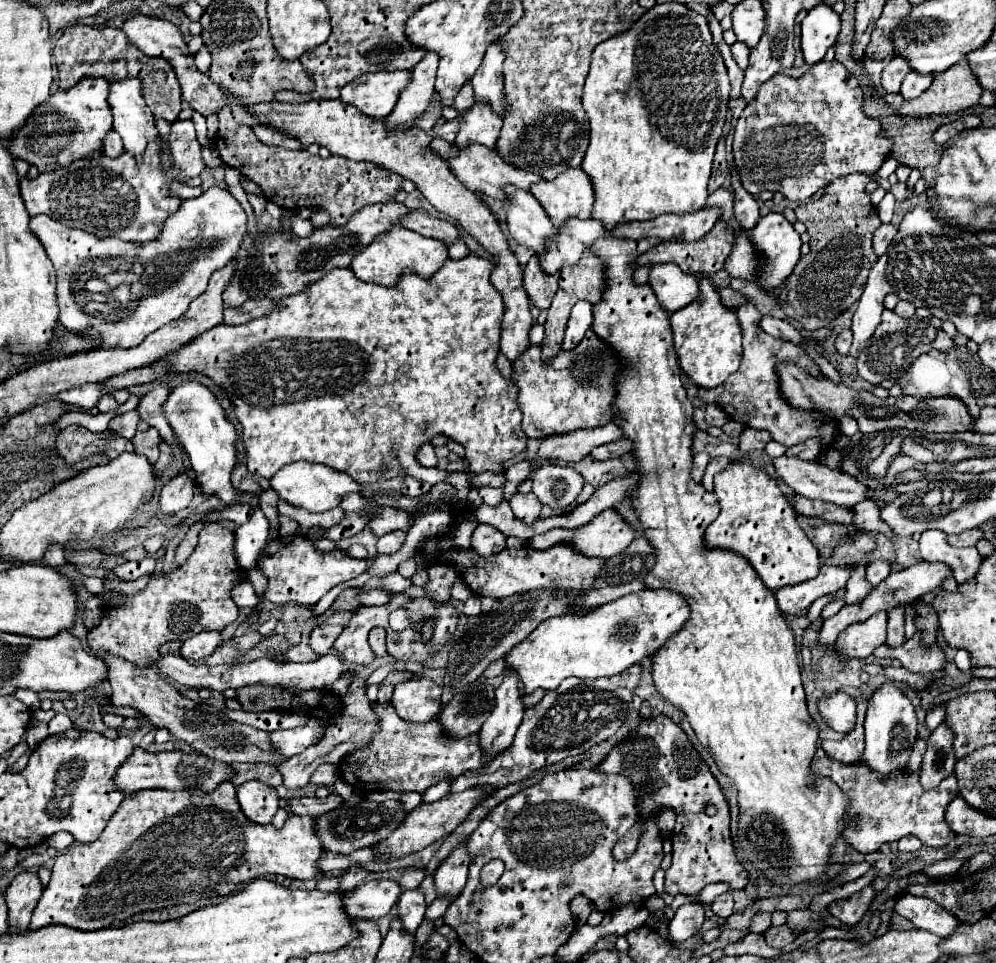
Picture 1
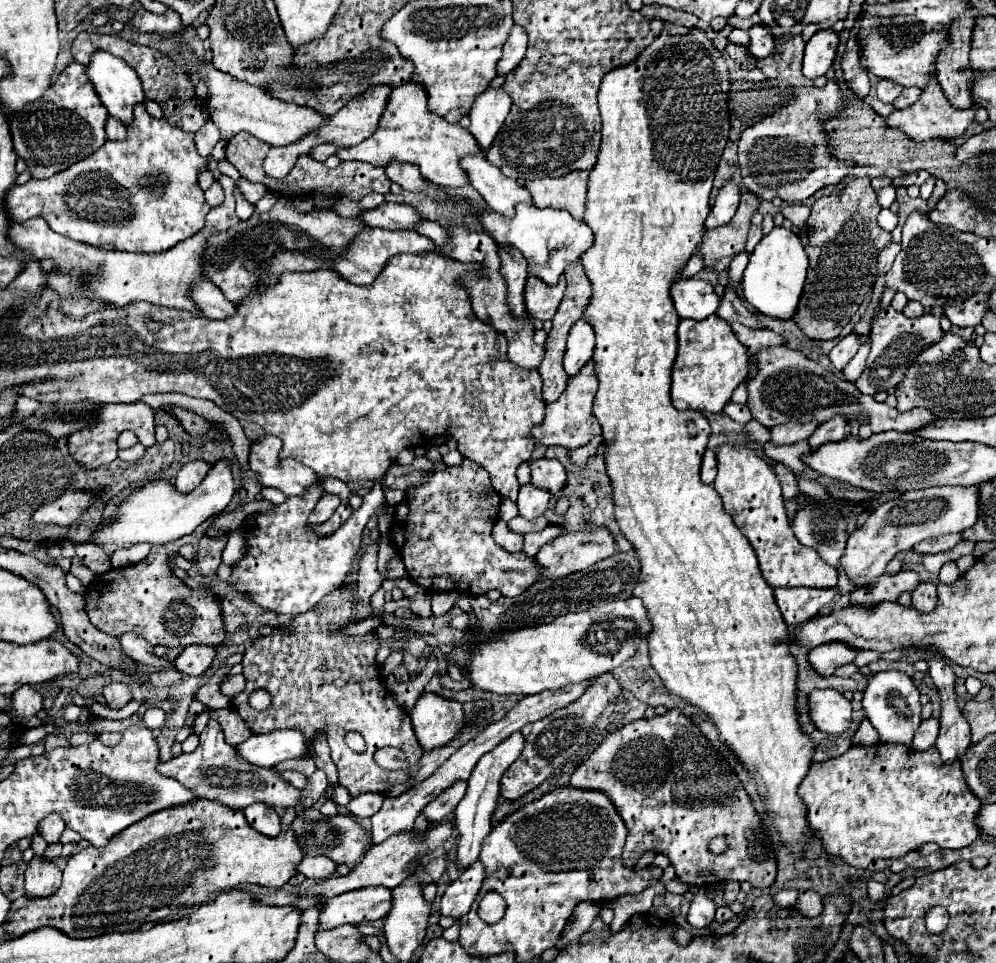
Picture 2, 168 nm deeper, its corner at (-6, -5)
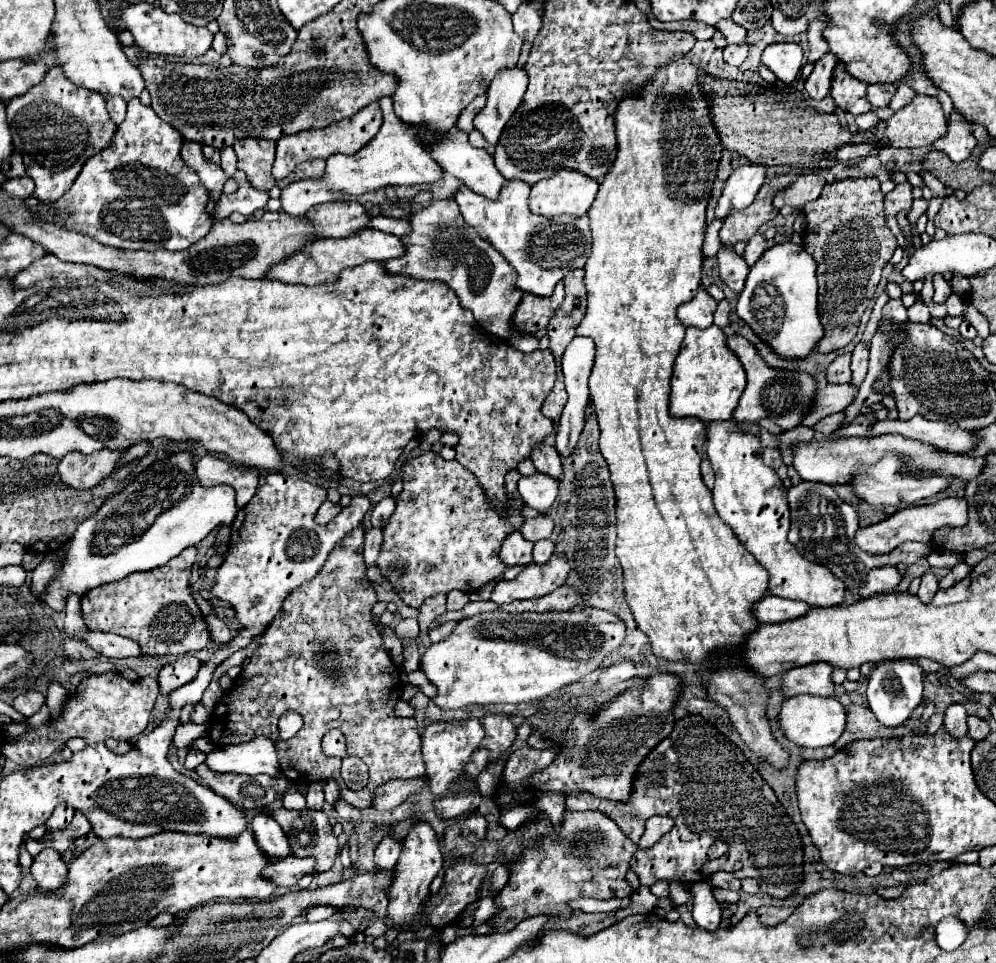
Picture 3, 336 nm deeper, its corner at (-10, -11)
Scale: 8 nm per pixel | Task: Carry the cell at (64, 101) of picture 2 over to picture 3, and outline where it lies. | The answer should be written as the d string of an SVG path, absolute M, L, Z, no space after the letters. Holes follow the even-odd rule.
M60 66L50 68L46 78L32 86L24 96L8 102L8 126L12 144L22 154L26 174L36 182L34 196L56 202L78 178L90 156L104 150L116 132L104 106L104 96L72 84Z

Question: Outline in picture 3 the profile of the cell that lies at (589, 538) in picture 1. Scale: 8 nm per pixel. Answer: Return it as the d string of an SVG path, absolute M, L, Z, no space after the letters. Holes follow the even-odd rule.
M552 556L546 564L528 564L514 580L502 580L496 584L490 600L496 604L510 604L516 598L540 598L564 584L570 566L566 556Z

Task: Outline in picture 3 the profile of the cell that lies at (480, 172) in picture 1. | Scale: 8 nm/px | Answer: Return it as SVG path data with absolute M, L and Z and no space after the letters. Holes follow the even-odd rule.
M384 96L378 98L378 104L384 114L384 122L378 130L378 134L356 154L344 156L344 154L334 154L326 158L326 168L324 174L318 178L304 178L298 182L292 182L288 188L282 190L280 202L282 210L288 212L290 216L300 216L306 210L310 210L314 204L338 200L342 196L362 196L366 192L376 192L378 188L384 186L406 186L406 184L434 184L440 180L442 168L430 158L426 152L426 146L418 138L418 132L414 126L404 124L392 108L392 98Z

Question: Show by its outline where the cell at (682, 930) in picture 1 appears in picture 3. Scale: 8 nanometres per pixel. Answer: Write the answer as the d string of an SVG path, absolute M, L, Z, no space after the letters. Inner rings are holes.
M696 882L692 886L692 896L694 896L692 908L694 922L704 930L716 930L720 926L722 908L712 896L712 886L708 886L706 882Z

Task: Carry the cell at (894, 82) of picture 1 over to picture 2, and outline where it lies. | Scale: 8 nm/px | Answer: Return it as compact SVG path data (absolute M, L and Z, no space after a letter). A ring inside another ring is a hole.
M880 80L876 86L876 96L886 104L892 104L900 92L900 84L892 84L892 80Z

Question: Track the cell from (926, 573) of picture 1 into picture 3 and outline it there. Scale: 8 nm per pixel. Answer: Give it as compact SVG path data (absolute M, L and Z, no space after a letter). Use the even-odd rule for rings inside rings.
M882 566L882 568L870 570L860 586L860 594L864 598L868 598L872 594L894 590L900 584L900 580L902 580L902 576L898 574L898 570L894 566Z

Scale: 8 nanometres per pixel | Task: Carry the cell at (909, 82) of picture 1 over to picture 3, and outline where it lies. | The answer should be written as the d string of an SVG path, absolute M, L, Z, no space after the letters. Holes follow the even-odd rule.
M900 84L898 88L896 88L896 94L892 96L892 100L890 100L890 108L894 110L894 112L898 112L898 110L902 110L908 102L912 102L912 98L916 96L916 92L910 88L910 86L906 86L906 84Z

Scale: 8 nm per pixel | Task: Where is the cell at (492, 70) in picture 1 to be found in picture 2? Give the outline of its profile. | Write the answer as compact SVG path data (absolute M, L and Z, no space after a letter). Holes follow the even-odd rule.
M514 26L508 42L504 44L504 56L500 58L500 64L498 64L498 76L512 72L520 64L520 60L526 54L526 44L528 44L526 32L520 26Z

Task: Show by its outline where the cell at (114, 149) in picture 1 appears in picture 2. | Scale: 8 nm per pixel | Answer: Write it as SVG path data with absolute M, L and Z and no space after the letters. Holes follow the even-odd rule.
M110 116L108 122L106 122L106 136L108 136L108 140L124 140L126 126L120 120Z

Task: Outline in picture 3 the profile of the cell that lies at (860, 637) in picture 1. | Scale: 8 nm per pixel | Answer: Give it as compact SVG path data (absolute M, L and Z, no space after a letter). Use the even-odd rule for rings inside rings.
M818 662L800 668L792 668L782 676L782 694L818 694L818 696L834 696L834 682L830 678L832 666Z

